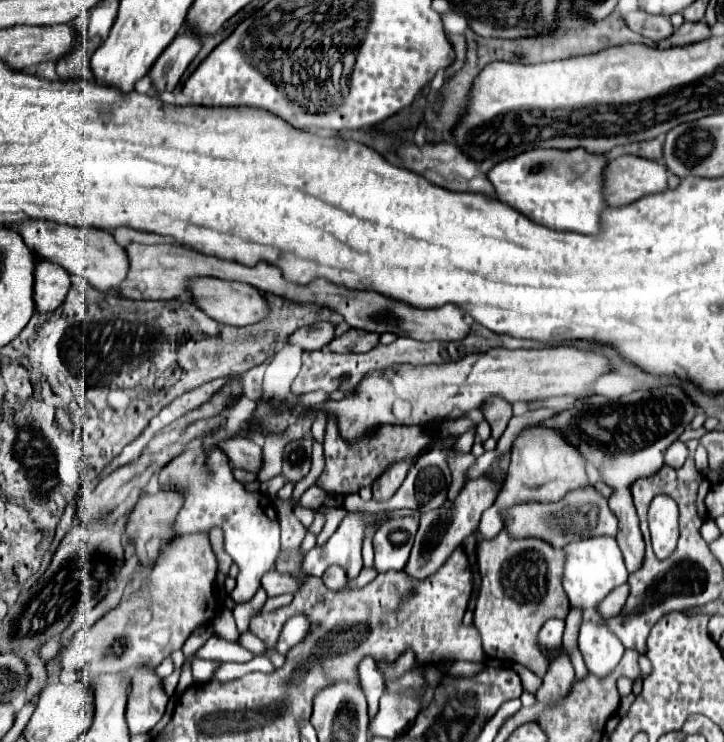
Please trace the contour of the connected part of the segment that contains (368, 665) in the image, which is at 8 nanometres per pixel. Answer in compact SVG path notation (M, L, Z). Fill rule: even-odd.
M371 656L361 660L358 666L358 673L368 703L368 715L372 720L378 712L379 700L385 692L384 680L376 670L375 661Z

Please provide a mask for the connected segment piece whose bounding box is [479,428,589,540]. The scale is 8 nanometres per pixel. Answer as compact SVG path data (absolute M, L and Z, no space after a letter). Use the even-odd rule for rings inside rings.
M525 428L515 440L511 448L511 464L507 470L507 480L495 500L495 504L483 514L479 524L479 536L491 540L501 530L501 514L499 510L509 508L523 500L539 500L539 502L555 502L563 498L569 490L579 486L587 486L585 460L581 452L563 440L561 432L553 428Z

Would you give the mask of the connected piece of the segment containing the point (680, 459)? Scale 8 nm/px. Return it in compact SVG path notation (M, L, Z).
M677 440L677 442L673 442L667 448L667 452L665 452L665 464L671 466L671 468L681 468L683 462L685 462L685 458L687 458L687 454L689 454L687 446L681 440Z

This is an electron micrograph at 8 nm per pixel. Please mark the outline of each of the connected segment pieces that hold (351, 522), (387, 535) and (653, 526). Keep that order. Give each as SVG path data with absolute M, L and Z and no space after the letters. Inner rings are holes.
M349 514L337 532L327 540L323 546L315 546L311 552L307 552L303 562L303 572L309 572L309 568L317 570L313 572L319 576L319 568L329 568L333 564L341 566L347 572L347 578L353 580L359 576L363 562L361 562L361 540L365 536L365 524L361 522L359 514Z
M413 516L385 520L377 528L377 532L373 536L377 572L405 568L417 528L419 528L419 520Z
M655 496L655 500L651 502L651 508L649 508L649 530L655 556L659 560L671 556L679 538L679 509L675 500L671 500L669 496Z

